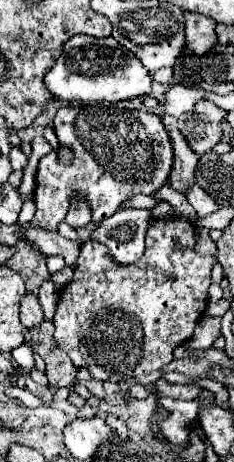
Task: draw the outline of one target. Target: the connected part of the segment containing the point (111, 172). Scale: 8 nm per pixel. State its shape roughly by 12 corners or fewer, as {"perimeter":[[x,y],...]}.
{"perimeter":[[63,107],[39,161],[33,225],[83,195],[93,223],[167,183],[161,117]]}

